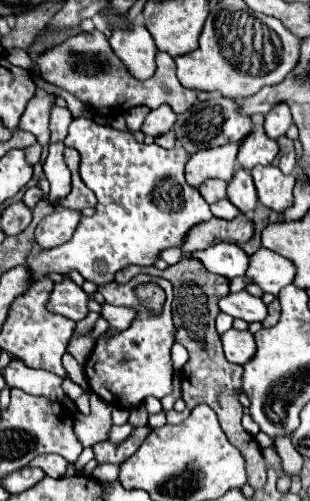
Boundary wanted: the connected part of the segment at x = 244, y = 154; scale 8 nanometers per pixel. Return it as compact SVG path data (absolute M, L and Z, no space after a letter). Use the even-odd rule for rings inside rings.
M261 114L251 116L251 124L253 124L251 134L241 142L239 156L237 156L239 164L245 170L251 170L259 164L271 164L279 152L277 142L271 140L263 130L263 116Z

